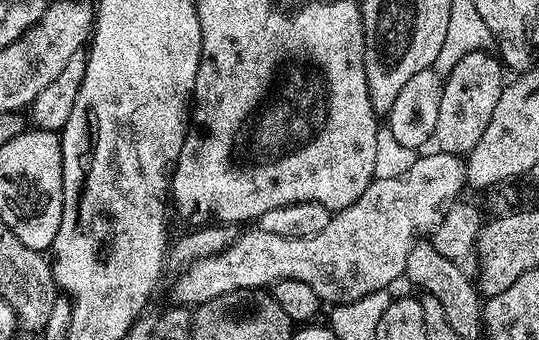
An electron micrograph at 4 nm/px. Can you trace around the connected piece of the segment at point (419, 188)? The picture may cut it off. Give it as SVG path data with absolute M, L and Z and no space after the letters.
M433 151L433 156L417 155L416 161L410 170L406 170L404 174L399 174L396 178L382 178L381 180L373 179L370 186L366 186L366 191L362 193L362 198L358 198L358 202L350 202L350 206L346 206L341 212L333 212L330 222L326 222L325 228L314 234L310 238L281 238L279 234L266 234L266 230L262 230L259 226L249 227L249 232L241 231L237 235L236 241L226 250L222 250L218 254L214 254L210 258L202 258L201 260L193 260L187 265L186 270L179 273L180 276L172 284L172 296L177 305L180 306L199 306L210 302L210 298L218 298L218 294L230 294L234 290L250 290L251 288L267 289L273 284L277 284L280 280L297 280L298 282L306 282L306 286L310 286L310 290L314 290L314 294L318 294L321 302L328 306L337 304L345 304L346 302L354 302L358 298L366 298L366 294L374 294L374 290L382 290L383 288L391 289L392 283L396 279L405 275L407 258L410 250L421 238L427 237L438 226L438 222L442 222L442 218L446 214L446 210L451 204L457 203L460 191L465 191L466 181L464 178L464 160L461 157L442 152Z

